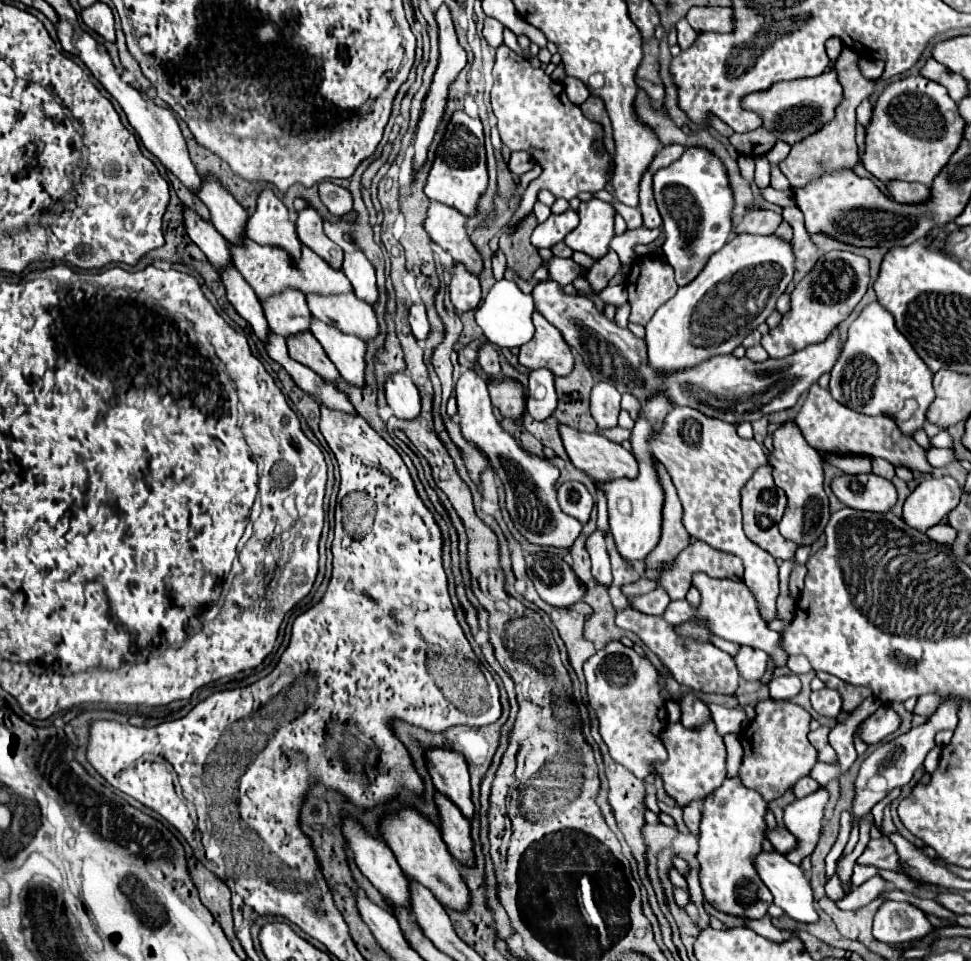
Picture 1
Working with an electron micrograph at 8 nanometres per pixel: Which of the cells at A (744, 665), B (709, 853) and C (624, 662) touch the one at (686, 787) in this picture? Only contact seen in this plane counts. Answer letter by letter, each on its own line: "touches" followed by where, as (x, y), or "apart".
A: apart
B: touches (714, 789)
C: touches (663, 747)

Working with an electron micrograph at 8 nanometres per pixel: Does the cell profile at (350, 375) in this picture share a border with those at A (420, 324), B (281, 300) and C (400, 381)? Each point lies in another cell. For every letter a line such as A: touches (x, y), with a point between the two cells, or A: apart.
A: apart
B: touches (311, 324)
C: apart

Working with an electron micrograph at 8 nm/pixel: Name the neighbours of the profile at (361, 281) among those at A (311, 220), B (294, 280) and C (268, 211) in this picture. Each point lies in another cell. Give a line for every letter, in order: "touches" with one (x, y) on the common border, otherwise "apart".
A: touches (342, 261)
B: touches (348, 280)
C: apart

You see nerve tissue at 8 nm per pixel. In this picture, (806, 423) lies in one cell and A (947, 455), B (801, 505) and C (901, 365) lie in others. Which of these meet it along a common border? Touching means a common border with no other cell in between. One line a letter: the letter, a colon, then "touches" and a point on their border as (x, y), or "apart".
A: touches (928, 461)
B: touches (806, 439)
C: touches (856, 410)

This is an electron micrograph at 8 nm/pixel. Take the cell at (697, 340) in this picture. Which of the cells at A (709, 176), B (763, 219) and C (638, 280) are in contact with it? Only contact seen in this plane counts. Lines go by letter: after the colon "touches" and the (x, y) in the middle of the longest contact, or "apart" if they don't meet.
A: touches (704, 265)
B: touches (754, 234)
C: touches (662, 305)

